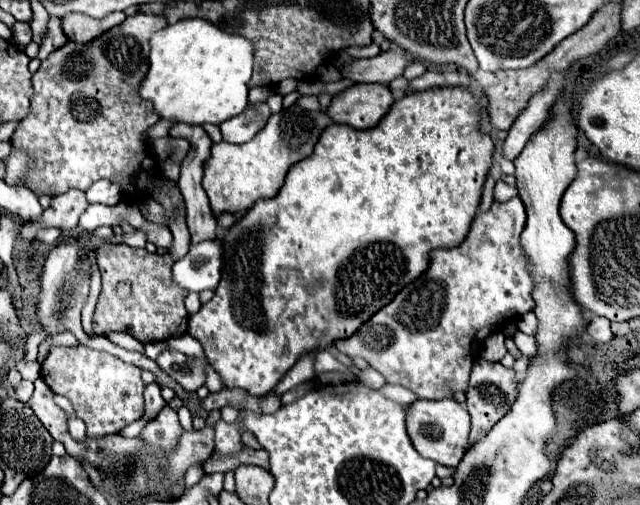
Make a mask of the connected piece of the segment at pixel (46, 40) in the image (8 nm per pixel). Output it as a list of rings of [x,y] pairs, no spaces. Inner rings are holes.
[[[49,17],[47,33],[45,33],[45,37],[43,37],[41,45],[39,45],[39,55],[37,57],[43,61],[49,53],[53,53],[55,49],[59,49],[65,43],[67,43],[67,37],[65,37],[65,33],[61,29],[61,21],[57,17]]]

